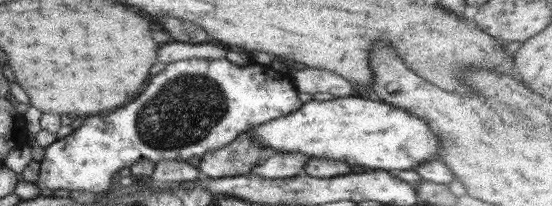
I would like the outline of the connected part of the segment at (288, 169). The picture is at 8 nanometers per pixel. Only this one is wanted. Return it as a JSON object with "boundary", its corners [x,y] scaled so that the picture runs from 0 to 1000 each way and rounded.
{"boundary":[[[502,738],[480,782],[469,777],[457,820],[457,850],[487,869],[534,859],[549,845],[558,767],[542,738]]]}

